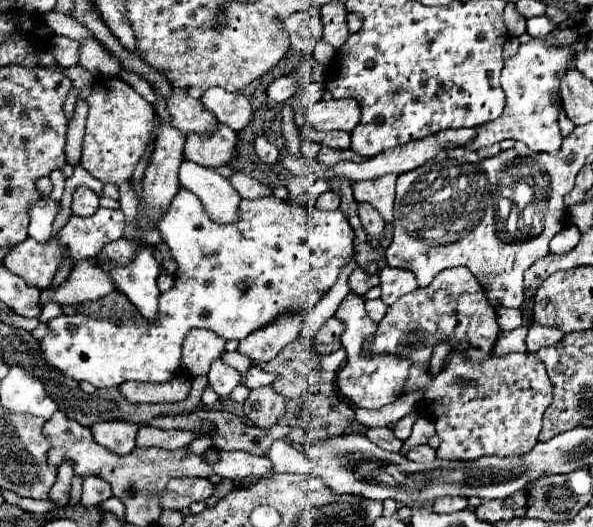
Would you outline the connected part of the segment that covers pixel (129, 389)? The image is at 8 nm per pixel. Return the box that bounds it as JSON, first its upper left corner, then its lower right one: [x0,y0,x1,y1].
[120,375,192,403]

